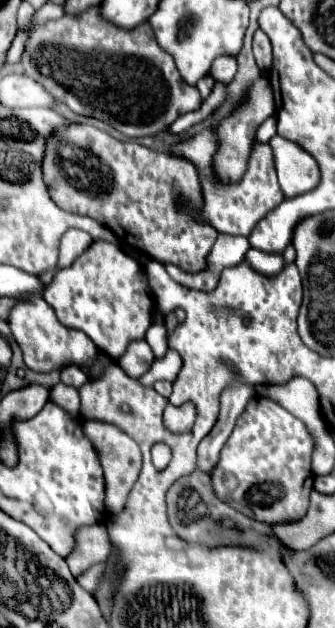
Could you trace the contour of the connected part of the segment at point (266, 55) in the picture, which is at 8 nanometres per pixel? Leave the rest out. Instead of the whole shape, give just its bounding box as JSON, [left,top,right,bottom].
[254,29,272,73]

